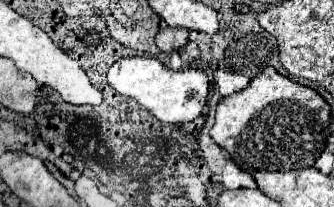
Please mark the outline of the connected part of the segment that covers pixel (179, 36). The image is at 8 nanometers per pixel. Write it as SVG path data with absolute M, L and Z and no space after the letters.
M160 21L160 29L156 33L156 45L160 51L170 53L172 49L180 49L186 43L188 43L188 29L170 27L164 21Z

